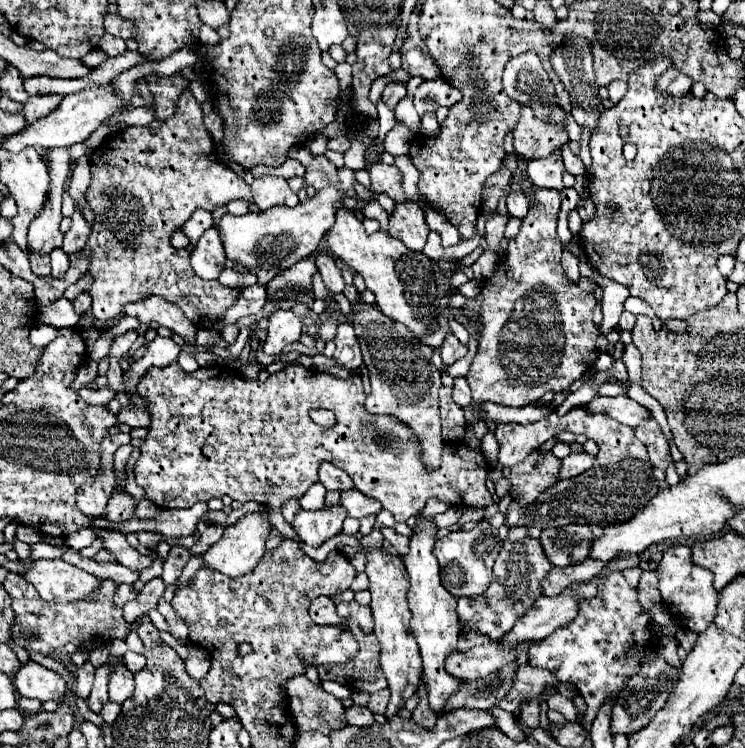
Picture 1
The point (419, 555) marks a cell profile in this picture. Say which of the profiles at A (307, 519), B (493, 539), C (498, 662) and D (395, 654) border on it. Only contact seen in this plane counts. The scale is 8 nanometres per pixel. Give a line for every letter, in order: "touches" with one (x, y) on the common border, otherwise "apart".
A: apart
B: touches (439, 573)
C: touches (449, 671)
D: touches (410, 619)

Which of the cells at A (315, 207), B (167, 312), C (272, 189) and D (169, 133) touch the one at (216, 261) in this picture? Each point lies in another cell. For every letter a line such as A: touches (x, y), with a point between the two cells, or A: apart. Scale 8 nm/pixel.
A: touches (220, 240)
B: apart
C: apart
D: touches (195, 273)

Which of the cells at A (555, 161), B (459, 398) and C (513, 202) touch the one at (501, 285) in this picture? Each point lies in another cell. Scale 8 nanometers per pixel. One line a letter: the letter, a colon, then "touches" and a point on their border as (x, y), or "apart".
A: touches (549, 188)
B: touches (469, 388)
C: touches (528, 212)

